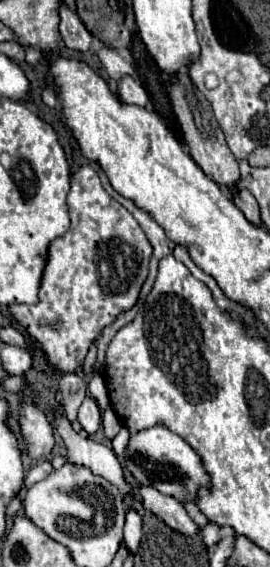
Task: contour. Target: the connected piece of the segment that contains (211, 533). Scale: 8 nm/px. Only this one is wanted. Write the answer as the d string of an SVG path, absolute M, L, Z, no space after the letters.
M208 523L208 525L204 525L204 527L198 527L198 535L202 537L202 541L204 541L208 547L210 547L210 545L216 545L216 543L220 541L218 531L220 531L220 527L218 527L218 525L212 525L212 523Z

